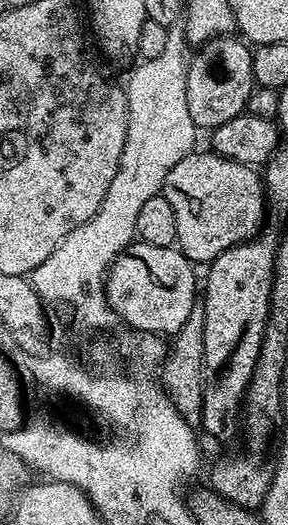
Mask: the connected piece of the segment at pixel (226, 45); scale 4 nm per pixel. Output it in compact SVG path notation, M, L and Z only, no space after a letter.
M234 34L220 35L202 44L199 51L190 56L185 81L185 101L189 104L189 117L193 117L196 128L214 129L233 121L233 117L244 114L247 102L257 84L251 64L252 48Z

